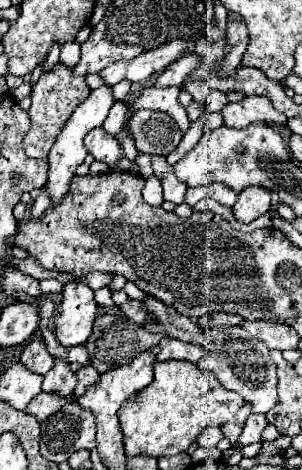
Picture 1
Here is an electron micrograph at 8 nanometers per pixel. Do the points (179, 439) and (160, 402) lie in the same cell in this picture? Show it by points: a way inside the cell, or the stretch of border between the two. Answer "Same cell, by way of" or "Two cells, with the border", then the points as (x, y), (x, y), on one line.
Same cell, by way of (179, 437)

